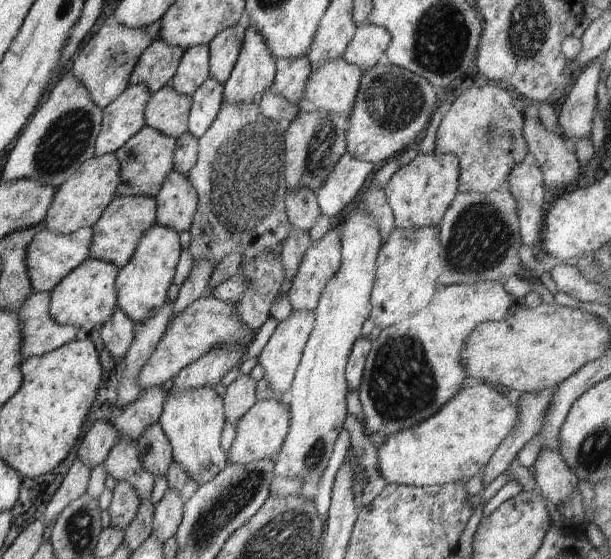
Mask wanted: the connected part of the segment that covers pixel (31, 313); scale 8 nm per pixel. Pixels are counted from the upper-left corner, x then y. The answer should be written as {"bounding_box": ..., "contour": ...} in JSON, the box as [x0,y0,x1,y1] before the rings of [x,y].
{"bounding_box":[17,292,84,359],"contour":[[[33,292],[17,311],[21,322],[21,344],[24,359],[41,356],[82,337],[84,332],[74,326],[60,325],[50,317],[51,293]]]}

